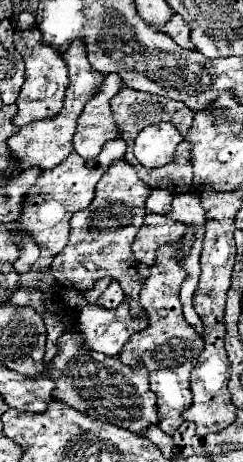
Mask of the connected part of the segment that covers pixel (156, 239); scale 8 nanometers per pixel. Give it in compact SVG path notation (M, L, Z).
M146 214L144 226L140 228L140 232L132 244L134 258L140 260L142 264L152 266L156 262L156 250L164 244L180 242L184 238L184 234L186 234L186 224L176 222L168 216Z

